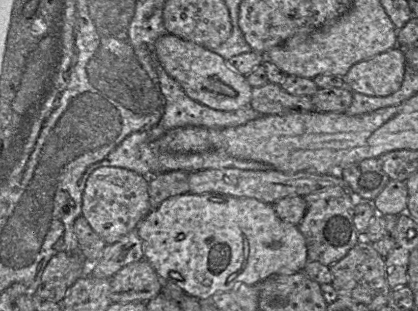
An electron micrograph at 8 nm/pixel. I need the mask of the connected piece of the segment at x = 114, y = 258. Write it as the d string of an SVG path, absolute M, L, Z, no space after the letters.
M135 227L118 242L106 244L100 258L95 262L90 276L111 278L124 266L143 259L143 250Z

